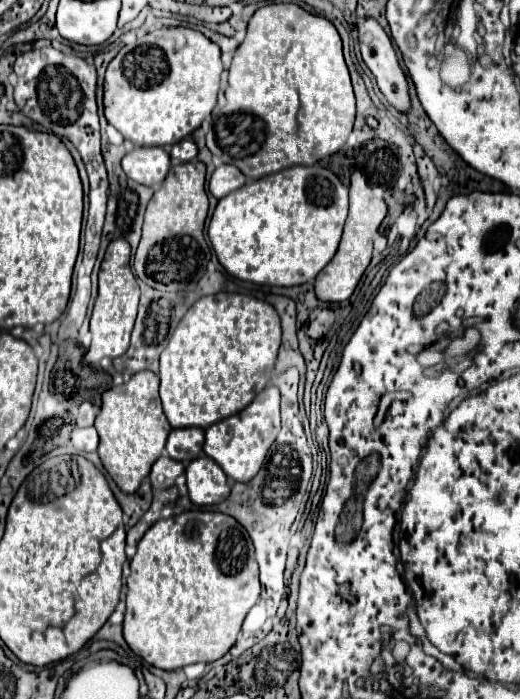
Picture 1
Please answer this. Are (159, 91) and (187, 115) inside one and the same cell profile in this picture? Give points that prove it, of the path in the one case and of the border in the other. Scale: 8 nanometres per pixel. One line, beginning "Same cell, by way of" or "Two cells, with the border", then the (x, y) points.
Same cell, by way of (177, 113)

